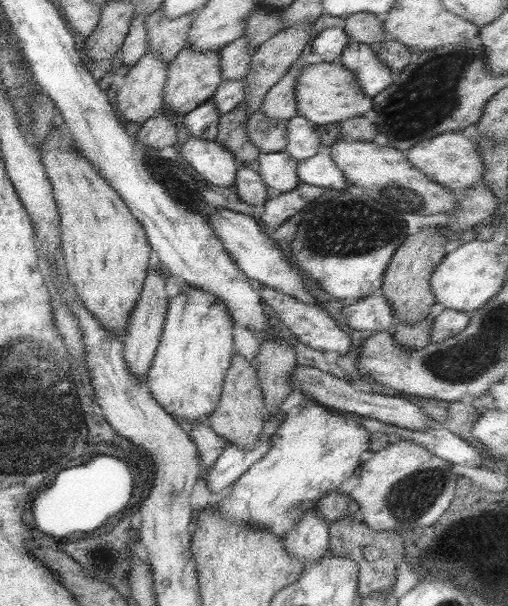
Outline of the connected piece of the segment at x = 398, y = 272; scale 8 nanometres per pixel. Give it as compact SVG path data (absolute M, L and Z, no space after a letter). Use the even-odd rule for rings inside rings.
M426 225L415 234L406 234L391 259L387 261L380 289L398 322L411 325L430 315L430 307L435 303L435 298L429 289L429 277L433 268L445 257L445 245L447 238L441 234L441 229L438 226Z

